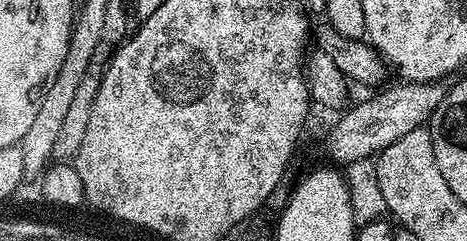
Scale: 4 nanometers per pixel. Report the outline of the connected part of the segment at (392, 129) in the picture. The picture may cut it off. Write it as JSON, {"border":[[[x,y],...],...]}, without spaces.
{"border":[[[398,82],[398,85],[396,85],[395,88],[386,88],[386,89],[385,88],[386,87],[383,87],[381,90],[378,90],[378,91],[383,90],[383,92],[378,92],[375,94],[375,96],[370,96],[367,98],[367,100],[360,101],[359,104],[355,106],[355,108],[347,107],[345,111],[341,113],[341,115],[343,114],[343,116],[340,117],[339,120],[336,121],[335,124],[331,126],[330,133],[328,133],[326,136],[326,144],[328,147],[330,147],[330,156],[332,159],[335,160],[331,161],[333,161],[335,165],[345,166],[351,164],[352,162],[356,162],[360,158],[377,157],[378,153],[382,152],[384,149],[390,146],[392,142],[396,140],[396,138],[402,138],[404,134],[408,134],[408,130],[414,130],[416,128],[423,127],[423,125],[425,125],[427,121],[429,121],[430,115],[434,113],[434,111],[436,110],[436,106],[439,104],[439,102],[441,102],[444,95],[443,85],[438,82],[435,82],[433,84],[411,84],[409,82]]]}

